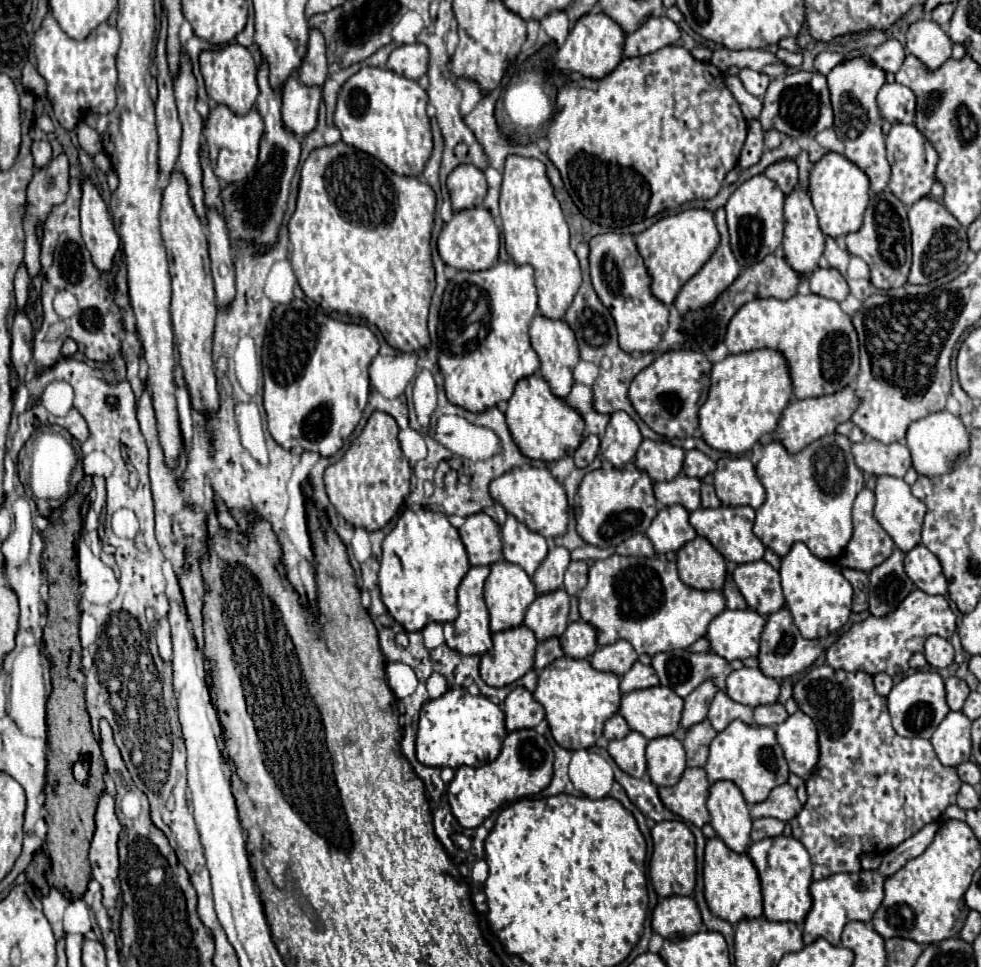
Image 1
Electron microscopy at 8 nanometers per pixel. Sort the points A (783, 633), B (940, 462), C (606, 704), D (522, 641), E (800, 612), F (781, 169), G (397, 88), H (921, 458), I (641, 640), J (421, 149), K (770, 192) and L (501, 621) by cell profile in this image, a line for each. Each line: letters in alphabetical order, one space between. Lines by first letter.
A
B H
C
D
E
F
G J
I
K
L

